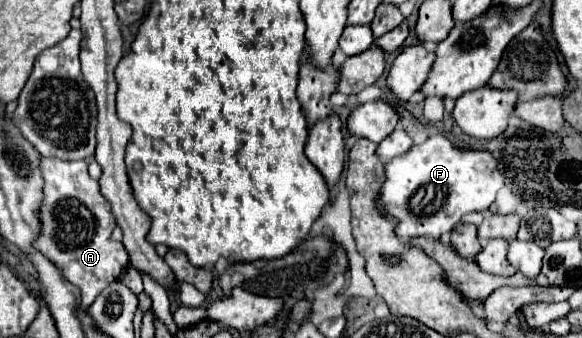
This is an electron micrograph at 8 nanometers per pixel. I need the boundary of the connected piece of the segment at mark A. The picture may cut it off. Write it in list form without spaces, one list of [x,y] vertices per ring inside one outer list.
[[[42,158],[44,198],[38,206],[38,220],[42,234],[34,240],[34,248],[58,266],[68,282],[80,288],[82,310],[90,308],[96,296],[130,264],[128,252],[120,242],[112,242],[110,232],[116,220],[110,212],[108,200],[100,192],[100,184],[88,176],[88,164],[62,162],[58,158]]]

